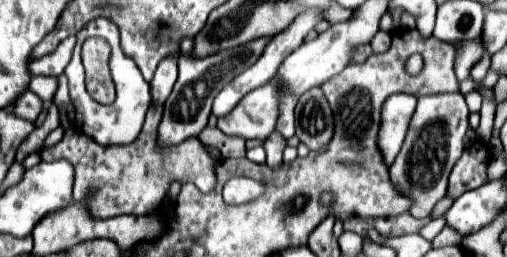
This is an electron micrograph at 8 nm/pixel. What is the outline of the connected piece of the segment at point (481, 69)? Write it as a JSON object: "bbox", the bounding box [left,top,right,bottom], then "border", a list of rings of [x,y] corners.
{"bbox":[470,53,490,83],"border":[[[484,53],[484,57],[480,59],[480,63],[478,63],[478,65],[474,65],[474,69],[472,69],[472,75],[470,75],[470,77],[472,77],[476,83],[480,83],[480,81],[486,77],[488,69],[490,69],[490,55],[488,55],[488,53]]]}

